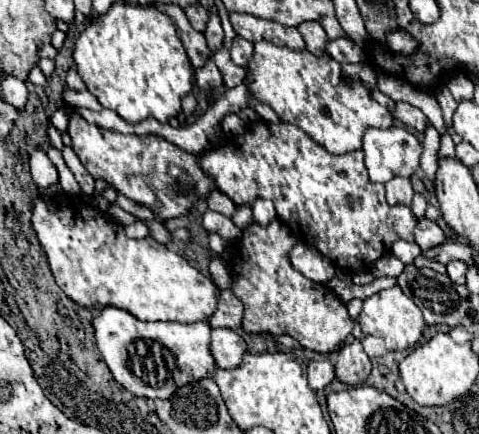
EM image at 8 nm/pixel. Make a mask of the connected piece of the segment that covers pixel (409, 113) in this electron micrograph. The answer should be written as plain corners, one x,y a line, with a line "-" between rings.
396,102
396,110
392,114
394,114
396,120
404,122
406,126
410,126
410,128
414,128
418,132
424,132
428,128
428,124
430,124
420,108
414,108
414,106
406,104
406,102

